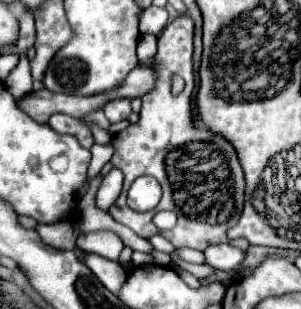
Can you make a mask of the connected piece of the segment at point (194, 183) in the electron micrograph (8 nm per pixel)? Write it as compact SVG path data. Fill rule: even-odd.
M179 16L167 24L159 36L159 50L155 54L155 86L147 96L143 96L141 118L137 124L125 128L113 136L115 154L111 158L113 168L119 168L124 174L121 196L109 208L109 214L129 226L141 238L151 238L163 234L175 248L205 244L231 242L227 230L233 228L243 210L243 192L245 178L239 166L233 146L221 136L211 134L209 130L195 130L189 114L189 100L195 88L193 78L193 20L189 16ZM171 74L179 74L185 80L185 90L179 96L171 96ZM137 176L153 176L163 188L163 198L159 206L151 212L137 214L127 205L127 192L131 182ZM159 210L173 210L177 214L177 226L173 230L161 232L155 228L151 218Z

